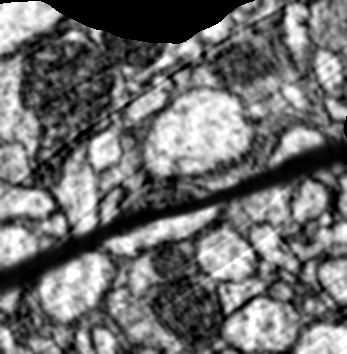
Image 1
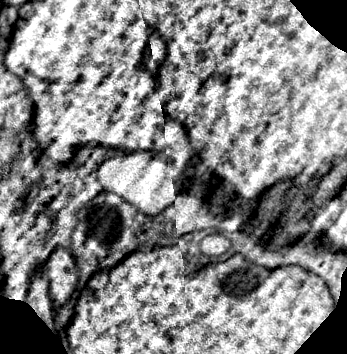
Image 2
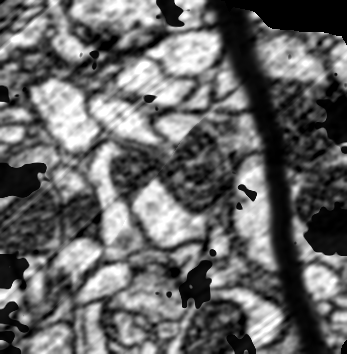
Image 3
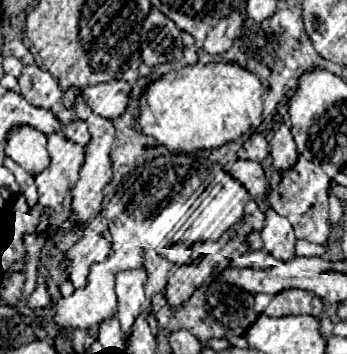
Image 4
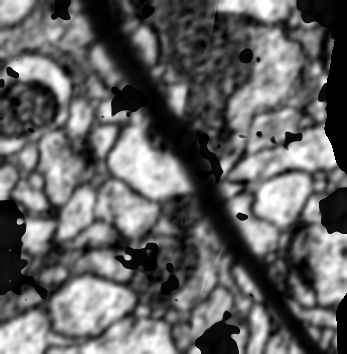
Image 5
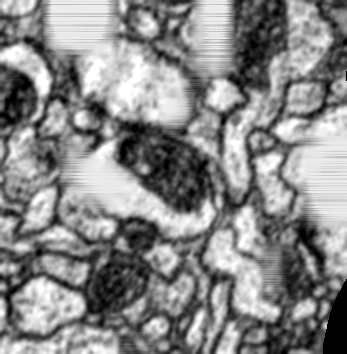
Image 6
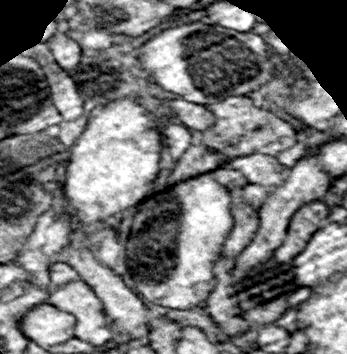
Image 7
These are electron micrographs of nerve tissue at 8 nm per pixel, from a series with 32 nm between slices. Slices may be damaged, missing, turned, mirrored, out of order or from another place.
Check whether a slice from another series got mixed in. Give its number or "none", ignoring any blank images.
2

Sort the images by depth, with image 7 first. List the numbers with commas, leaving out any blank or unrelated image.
7, 4, 6, 5, 3, 1

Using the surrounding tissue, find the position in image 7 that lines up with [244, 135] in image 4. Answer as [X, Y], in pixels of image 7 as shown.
[161, 140]

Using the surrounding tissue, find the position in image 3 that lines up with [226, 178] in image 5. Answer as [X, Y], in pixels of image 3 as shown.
[218, 95]

